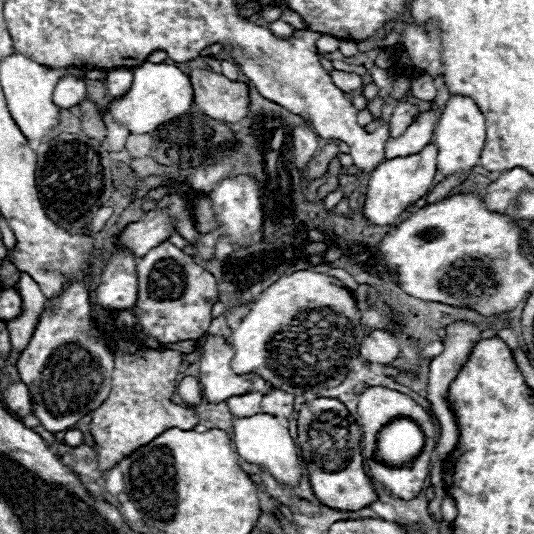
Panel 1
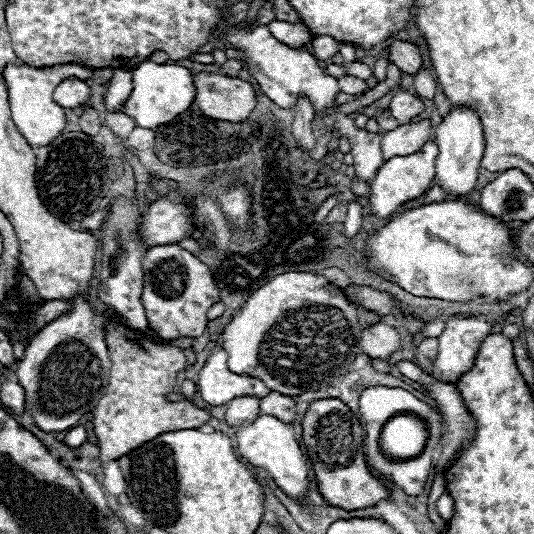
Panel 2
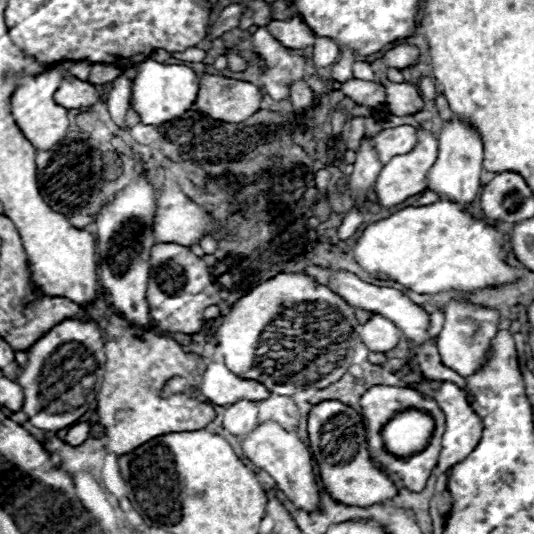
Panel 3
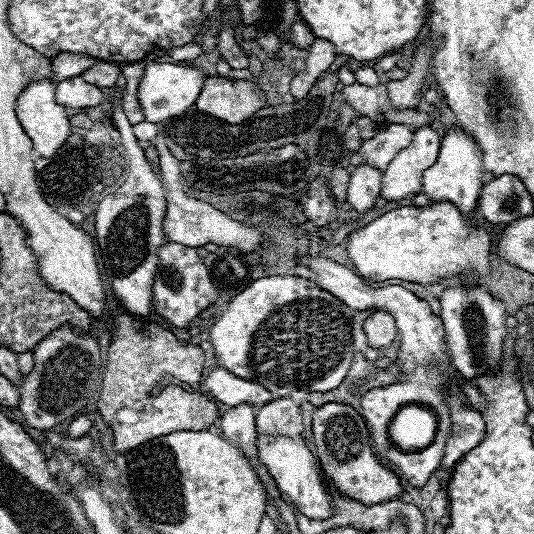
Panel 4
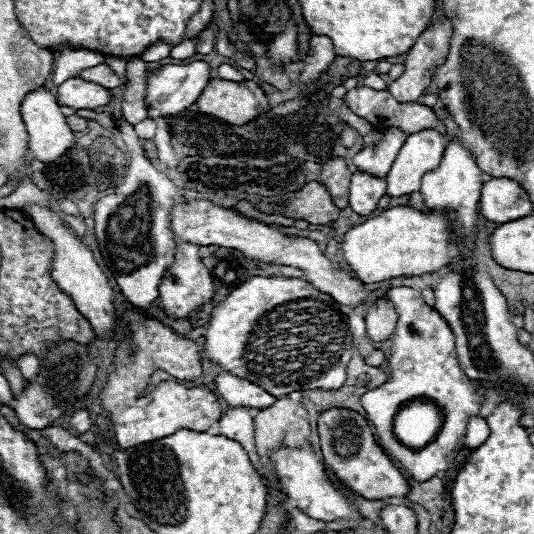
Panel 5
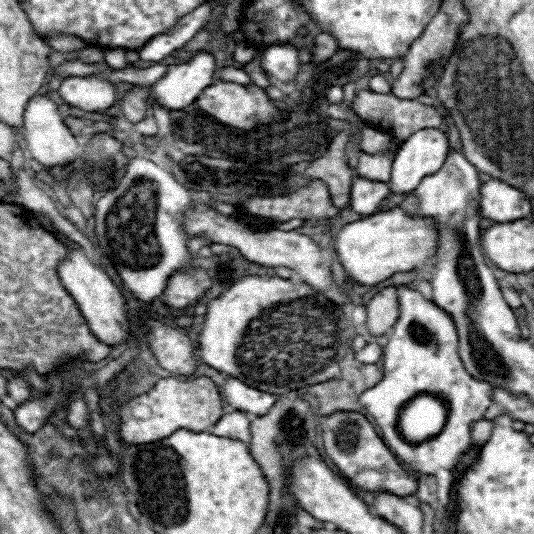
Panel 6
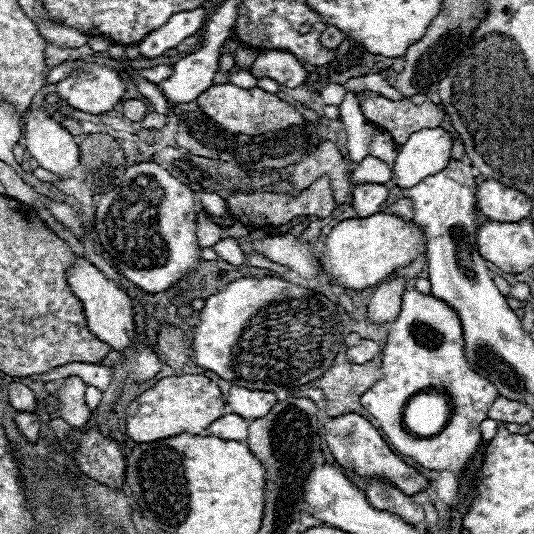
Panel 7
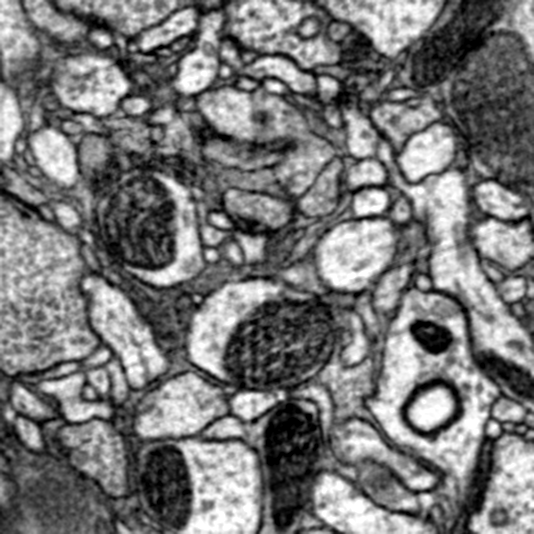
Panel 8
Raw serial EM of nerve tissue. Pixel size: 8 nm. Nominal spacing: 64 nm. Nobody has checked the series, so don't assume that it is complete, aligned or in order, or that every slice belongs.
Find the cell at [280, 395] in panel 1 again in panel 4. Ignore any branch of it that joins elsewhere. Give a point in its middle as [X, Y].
[280, 416]

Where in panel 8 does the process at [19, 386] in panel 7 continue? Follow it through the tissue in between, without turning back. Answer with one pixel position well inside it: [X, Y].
[26, 402]

